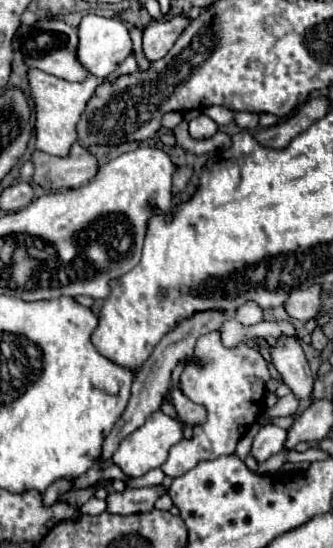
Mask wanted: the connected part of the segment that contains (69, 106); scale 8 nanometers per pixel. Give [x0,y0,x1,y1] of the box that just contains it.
[27,52,137,156]

